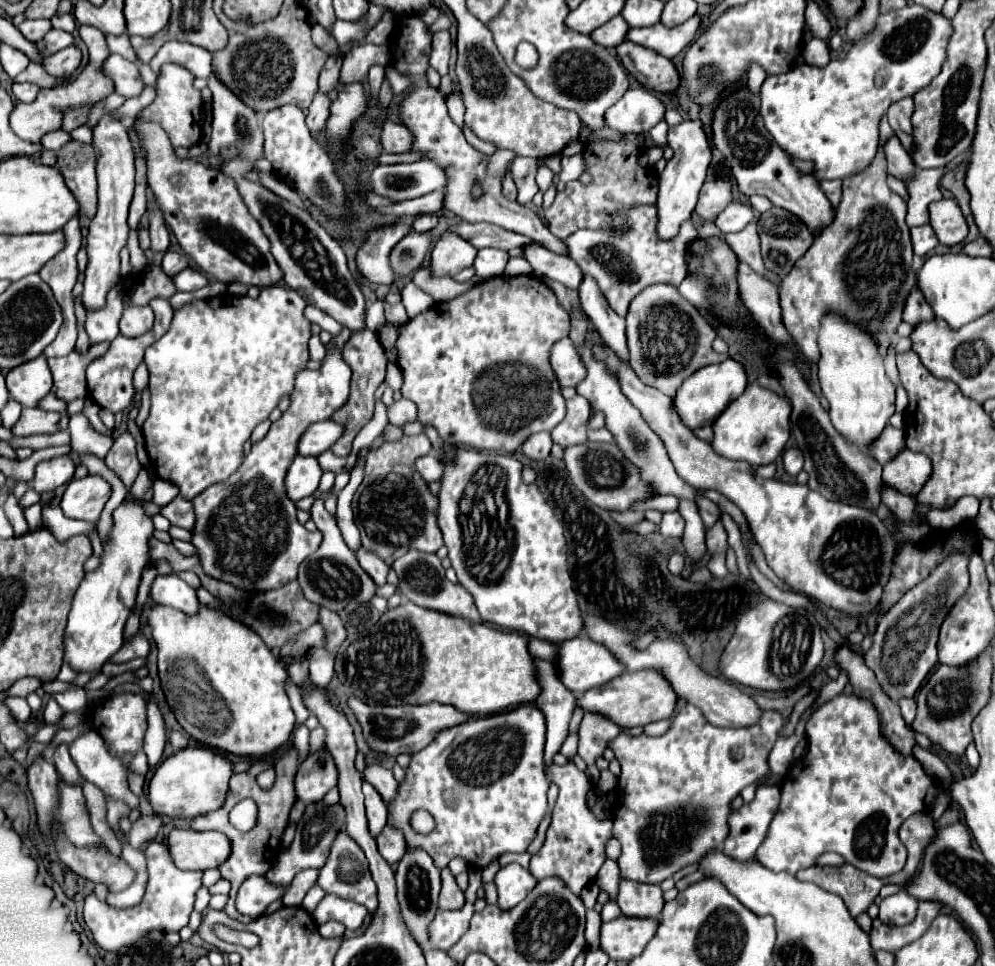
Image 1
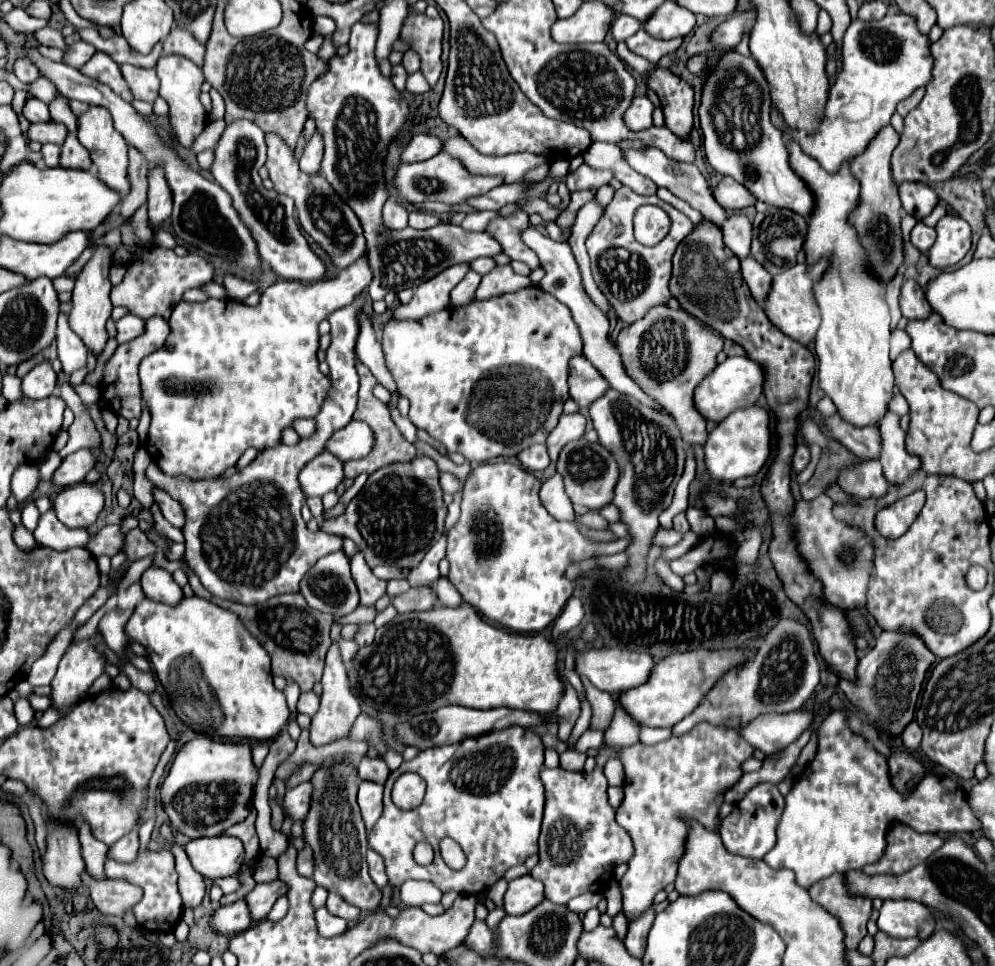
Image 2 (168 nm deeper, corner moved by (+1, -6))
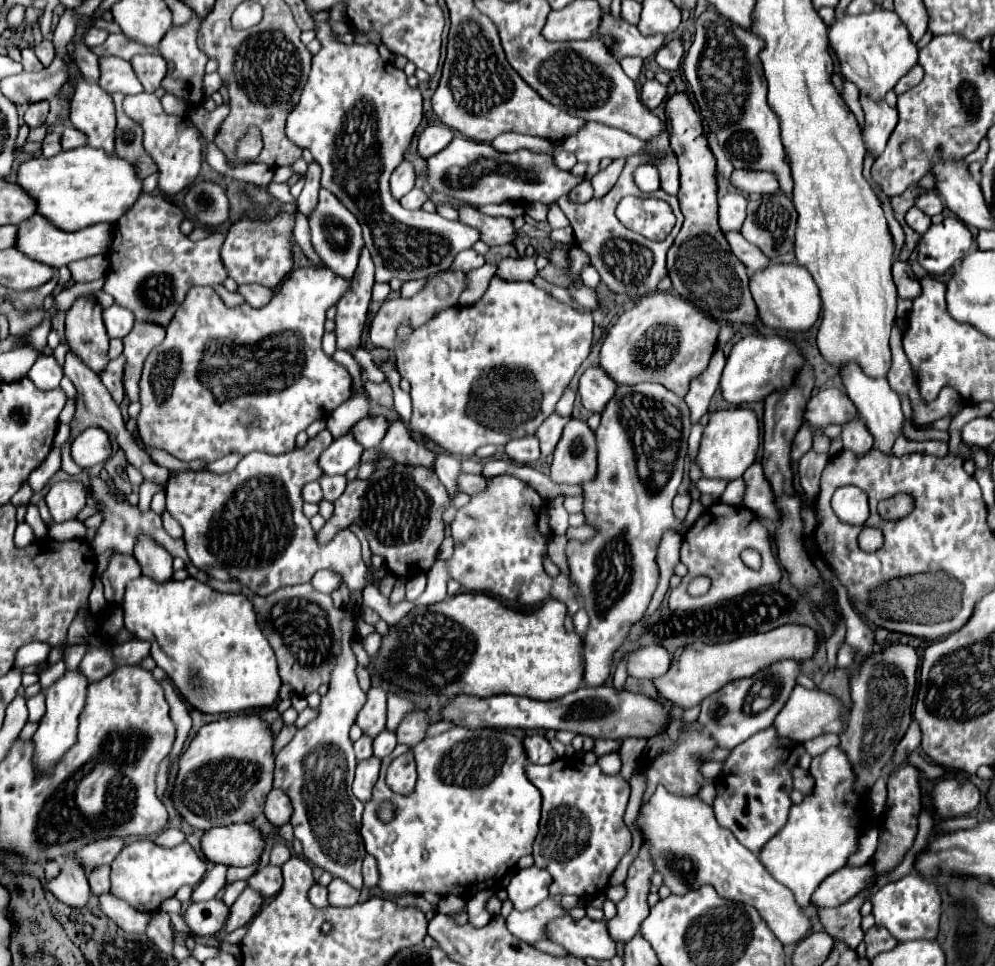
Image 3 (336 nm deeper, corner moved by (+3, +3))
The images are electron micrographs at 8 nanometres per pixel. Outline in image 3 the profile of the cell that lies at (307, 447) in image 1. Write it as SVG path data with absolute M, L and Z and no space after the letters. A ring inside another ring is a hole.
M382 415L360 419L358 425L354 425L354 437L364 445L364 449L374 449L380 445L382 437L386 435L388 419Z

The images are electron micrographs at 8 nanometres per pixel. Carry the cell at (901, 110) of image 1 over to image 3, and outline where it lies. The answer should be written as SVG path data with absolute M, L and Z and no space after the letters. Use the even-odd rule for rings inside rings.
M914 65L914 69L910 69L908 73L906 73L906 77L894 87L894 91L898 93L898 95L902 95L904 91L908 91L910 87L914 87L914 85L918 85L920 81L922 81L922 75L924 75L924 69L920 67L920 65Z

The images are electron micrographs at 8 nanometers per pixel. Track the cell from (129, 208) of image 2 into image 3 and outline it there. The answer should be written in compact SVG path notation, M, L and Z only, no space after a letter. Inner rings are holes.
M114 93L112 99L114 99L114 105L116 105L116 119L118 119L116 143L114 143L116 155L122 155L122 159L128 159L130 163L134 163L138 167L140 177L148 177L148 175L156 173L156 163L146 153L146 149L142 145L142 137L144 137L142 127L138 127L138 123L132 121L122 109L124 95Z

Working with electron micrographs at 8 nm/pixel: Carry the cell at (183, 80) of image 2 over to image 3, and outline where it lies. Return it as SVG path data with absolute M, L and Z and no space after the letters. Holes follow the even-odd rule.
M192 15L192 19L190 19L188 23L178 25L178 27L172 27L172 29L164 35L162 43L158 45L158 51L162 53L162 57L174 63L174 73L162 81L162 87L168 89L168 91L174 93L174 95L186 99L186 101L192 103L192 105L198 105L198 103L202 103L202 99L204 99L202 79L204 79L204 67L206 67L206 63L208 63L206 53L200 51L198 45L196 45L196 37L198 37L200 25L202 25L202 19L200 19L198 15Z

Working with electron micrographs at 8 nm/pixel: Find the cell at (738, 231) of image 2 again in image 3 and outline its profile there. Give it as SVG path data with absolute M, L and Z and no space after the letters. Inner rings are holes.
M728 193L718 199L718 217L722 231L740 229L746 219L746 195L742 193Z

